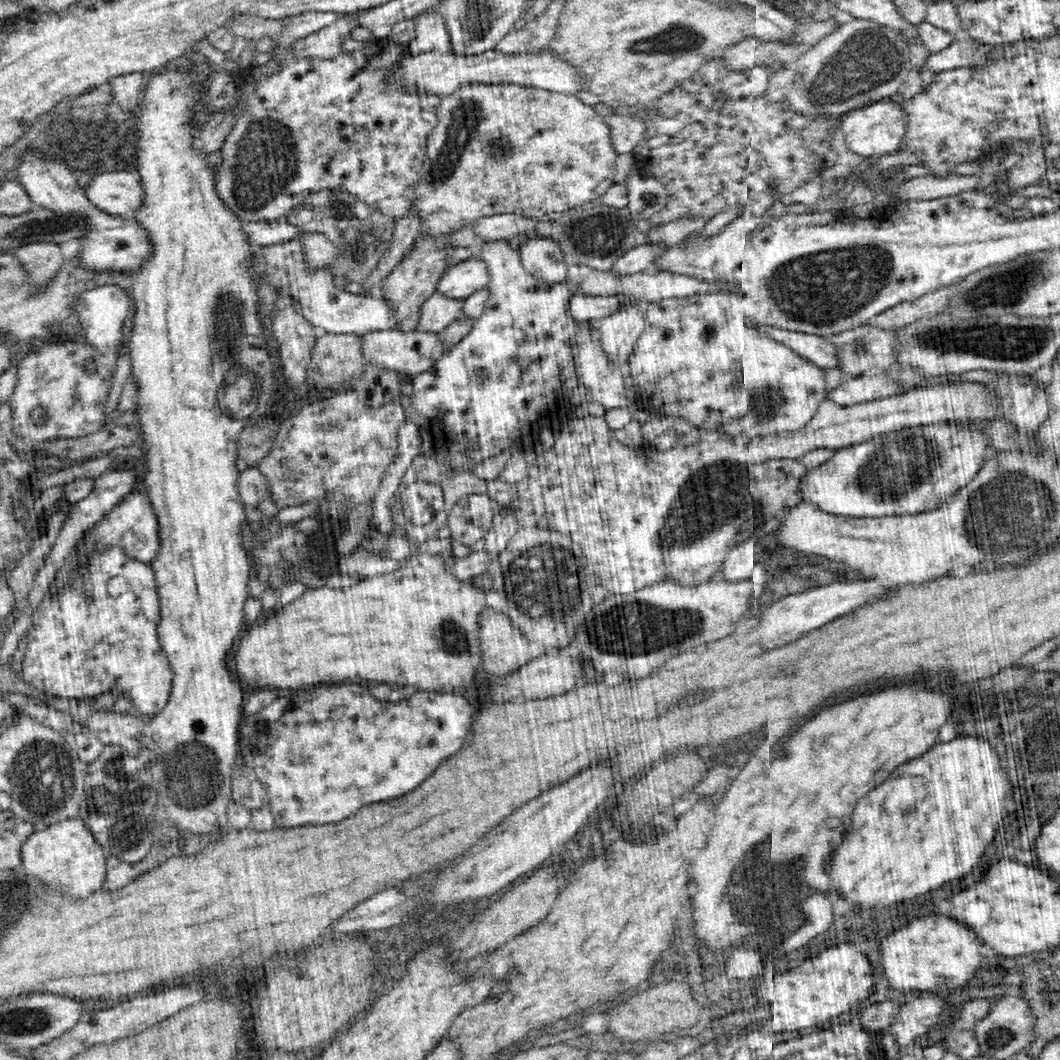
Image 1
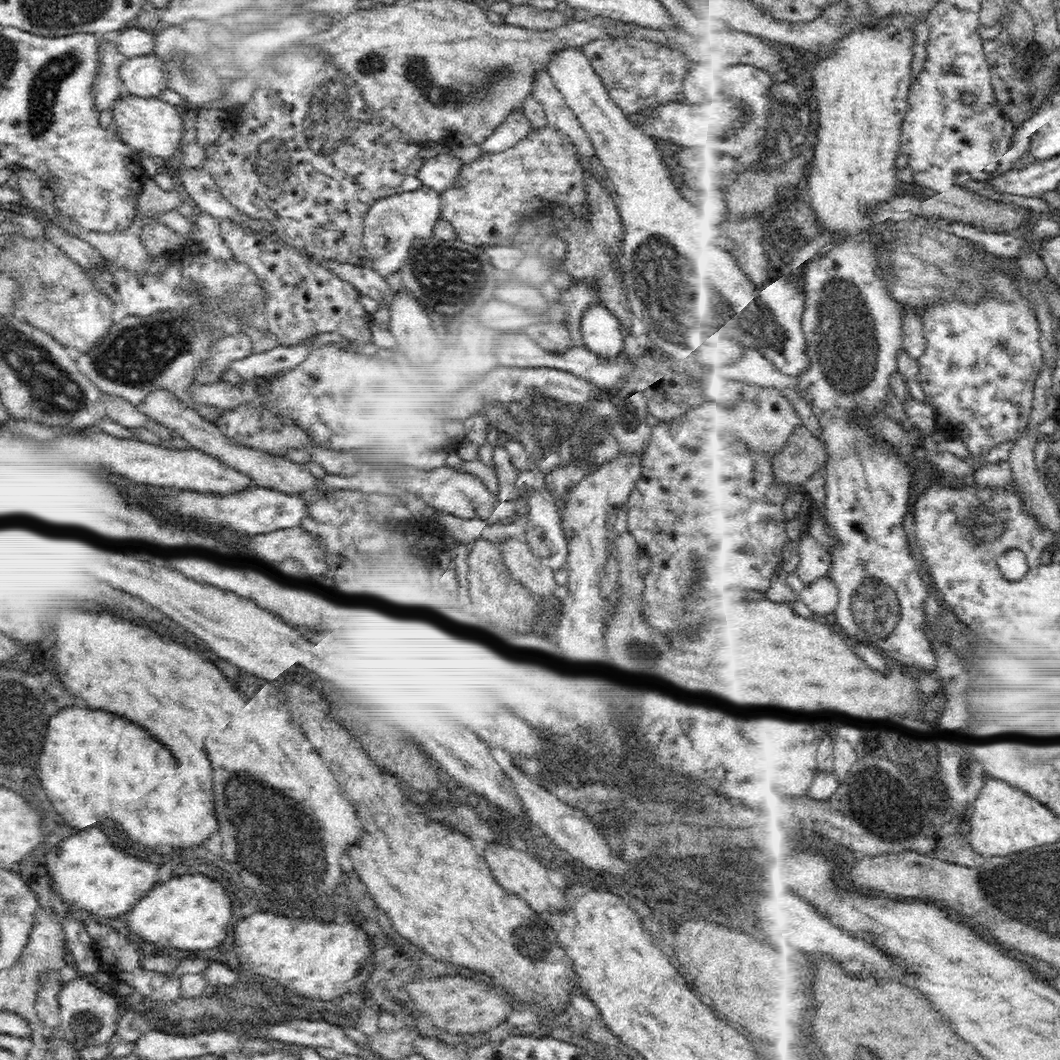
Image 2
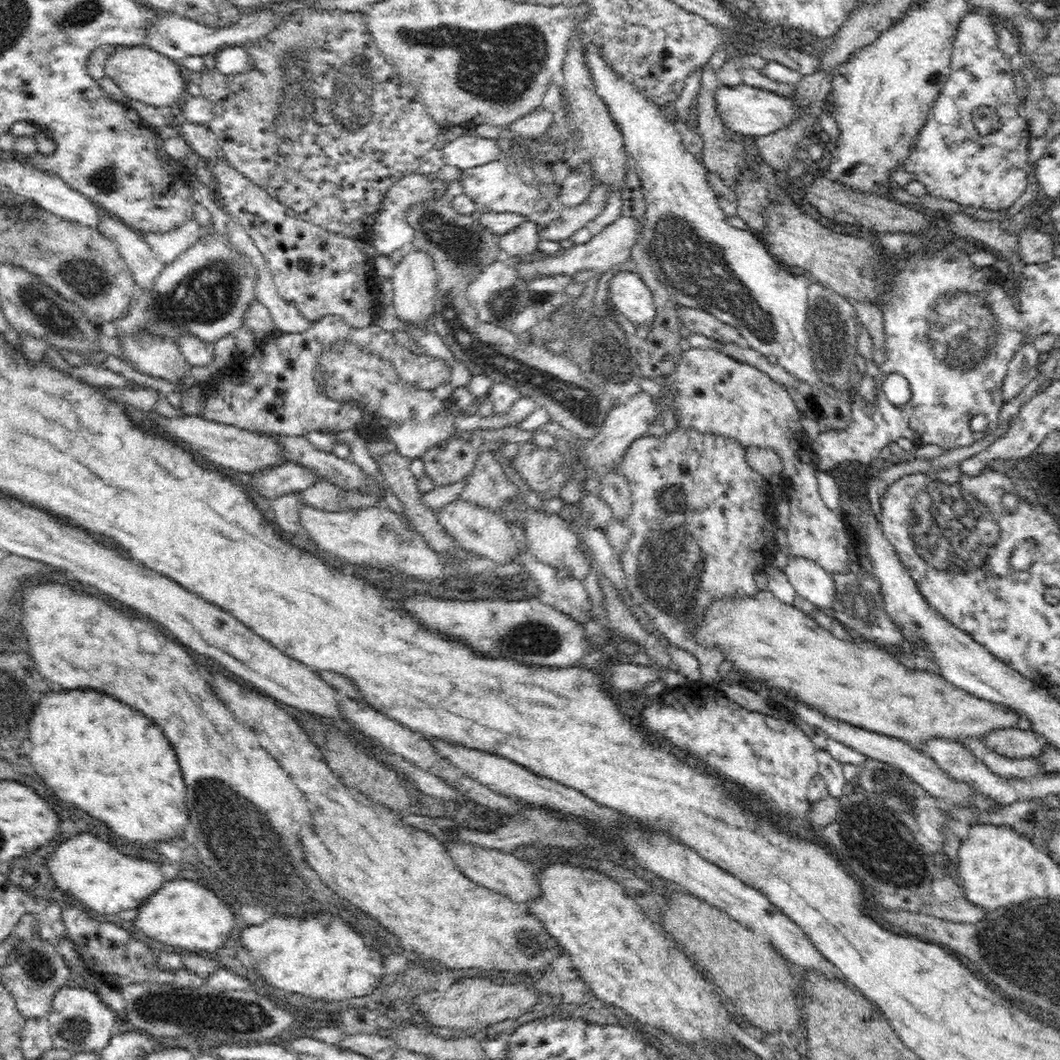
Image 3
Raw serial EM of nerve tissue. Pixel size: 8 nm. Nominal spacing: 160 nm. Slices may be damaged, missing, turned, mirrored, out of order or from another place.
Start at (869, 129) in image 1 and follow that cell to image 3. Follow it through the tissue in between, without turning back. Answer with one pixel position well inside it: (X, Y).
(146, 76)

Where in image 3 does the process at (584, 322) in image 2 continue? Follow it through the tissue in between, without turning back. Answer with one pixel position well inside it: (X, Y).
(628, 291)

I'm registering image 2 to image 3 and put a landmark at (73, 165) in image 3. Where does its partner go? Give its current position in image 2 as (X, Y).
(62, 209)

